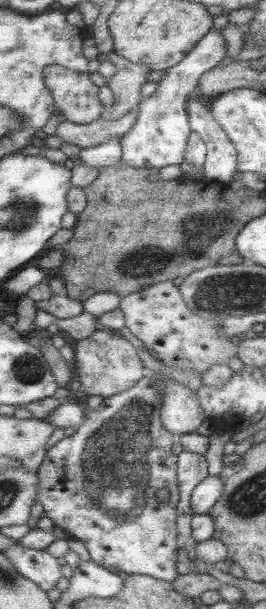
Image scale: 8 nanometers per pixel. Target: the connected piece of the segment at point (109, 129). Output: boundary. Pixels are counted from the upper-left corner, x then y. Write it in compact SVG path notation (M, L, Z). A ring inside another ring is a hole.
M136 109L113 120L97 119L89 124L73 124L60 120L56 126L55 136L63 143L81 148L89 148L101 144L109 138L121 138L136 119Z

